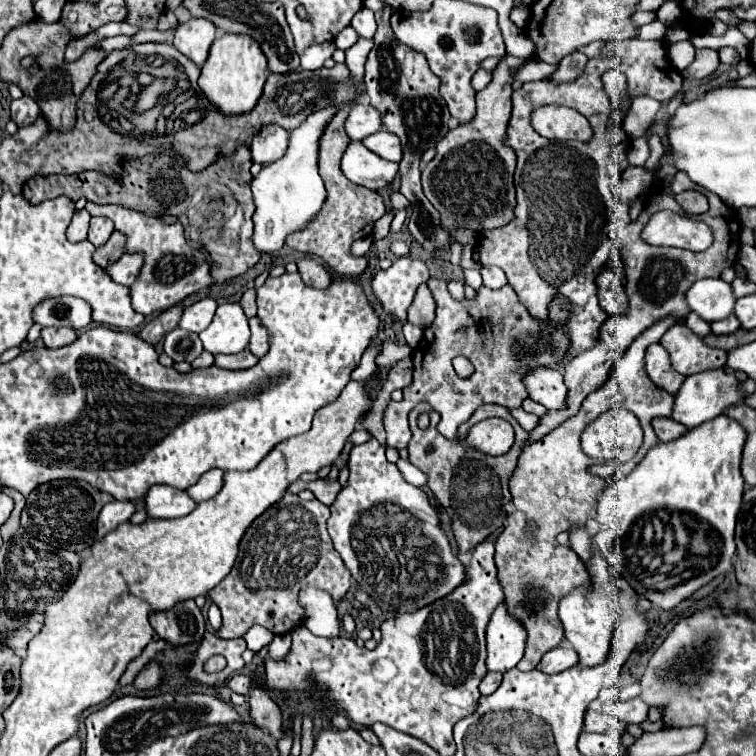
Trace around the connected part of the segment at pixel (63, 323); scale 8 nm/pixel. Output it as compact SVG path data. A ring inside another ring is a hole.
M51 297L33 307L33 321L41 327L87 327L91 317L91 305L75 297Z

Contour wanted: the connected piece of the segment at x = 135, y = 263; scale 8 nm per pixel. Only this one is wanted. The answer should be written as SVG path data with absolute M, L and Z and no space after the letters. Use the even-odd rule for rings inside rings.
M133 253L133 255L123 255L117 263L105 267L105 273L119 285L131 285L131 281L135 281L135 277L139 275L139 269L141 269L141 263L143 259L139 257L139 253Z

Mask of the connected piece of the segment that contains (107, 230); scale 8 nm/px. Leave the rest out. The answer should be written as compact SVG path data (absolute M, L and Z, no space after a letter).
M91 217L91 227L89 227L89 241L95 247L101 247L107 243L107 239L113 233L113 225L111 221L107 221L105 217Z

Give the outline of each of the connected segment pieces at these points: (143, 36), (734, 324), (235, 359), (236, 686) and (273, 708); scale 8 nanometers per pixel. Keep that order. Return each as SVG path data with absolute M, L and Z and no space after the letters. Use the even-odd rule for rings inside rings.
M140 30L135 35L131 36L131 46L147 42L165 42L168 35L172 32L174 32L174 30L171 30L169 32L159 32L156 30Z
M735 315L711 323L711 331L713 331L715 335L727 335L727 333L733 333L733 331L737 331L739 327L741 327L741 323L739 323L739 319L737 319Z
M249 349L237 353L237 355L215 355L215 365L223 369L249 369L257 363L259 359L249 353Z
M235 673L235 675L229 679L229 687L231 687L231 691L241 693L241 695L247 695L249 685L251 685L251 679L249 679L247 675L241 675L241 673Z
M259 687L250 688L249 705L251 705L251 719L259 727L263 727L265 733L271 733L275 739L283 739L283 725L281 725L281 709L277 703Z

